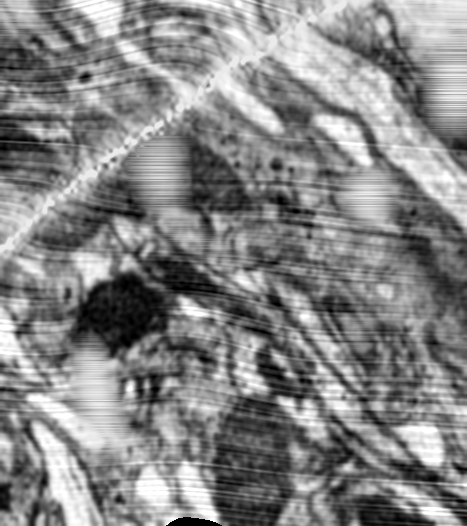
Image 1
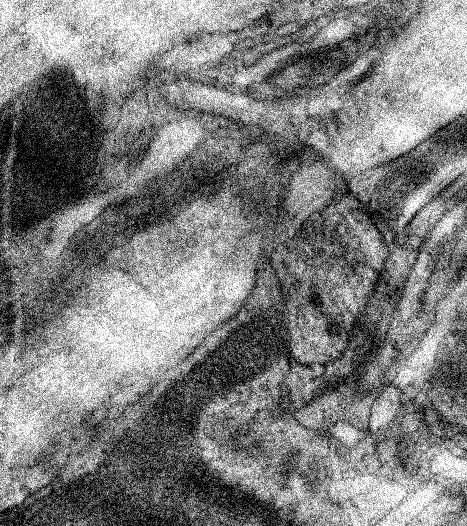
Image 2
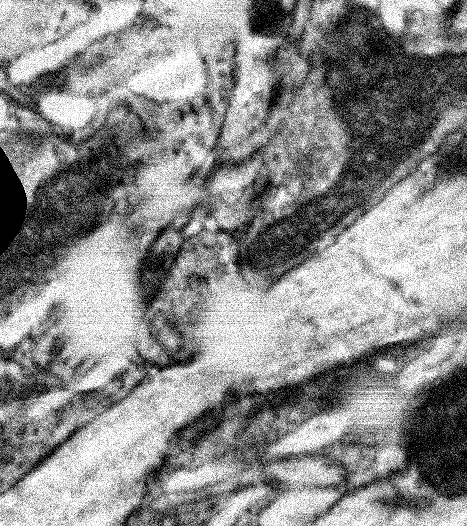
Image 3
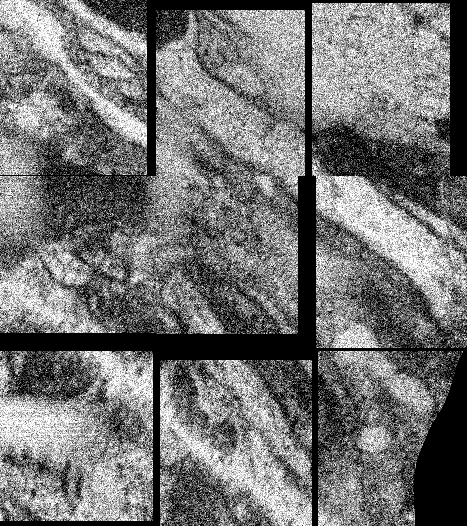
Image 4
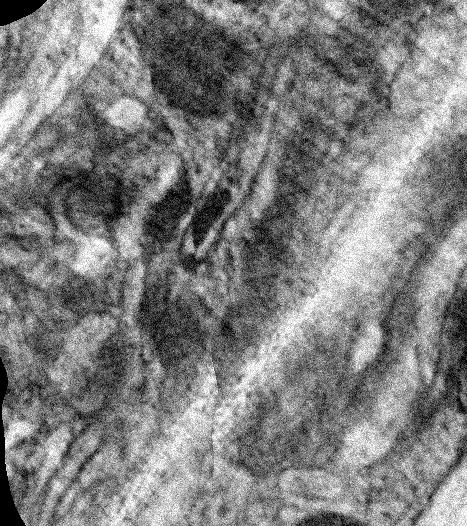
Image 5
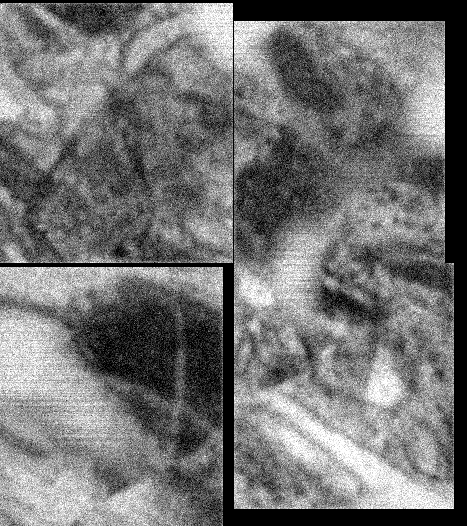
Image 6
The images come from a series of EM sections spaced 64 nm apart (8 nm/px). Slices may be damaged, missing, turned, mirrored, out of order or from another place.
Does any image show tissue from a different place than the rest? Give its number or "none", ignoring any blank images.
none

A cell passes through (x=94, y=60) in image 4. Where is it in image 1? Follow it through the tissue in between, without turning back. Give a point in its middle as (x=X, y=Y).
(x=176, y=27)

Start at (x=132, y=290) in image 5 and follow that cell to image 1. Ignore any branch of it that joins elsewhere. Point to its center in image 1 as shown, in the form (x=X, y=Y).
(x=123, y=226)

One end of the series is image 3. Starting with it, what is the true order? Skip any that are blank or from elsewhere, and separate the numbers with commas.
3, 2, 6, 5, 1, 4

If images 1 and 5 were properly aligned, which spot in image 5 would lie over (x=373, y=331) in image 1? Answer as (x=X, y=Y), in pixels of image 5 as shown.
(x=340, y=133)

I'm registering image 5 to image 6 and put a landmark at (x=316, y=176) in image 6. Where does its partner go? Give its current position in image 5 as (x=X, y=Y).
(x=257, y=74)

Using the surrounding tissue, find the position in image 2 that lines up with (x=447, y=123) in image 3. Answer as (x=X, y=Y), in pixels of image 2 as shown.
(x=89, y=460)

